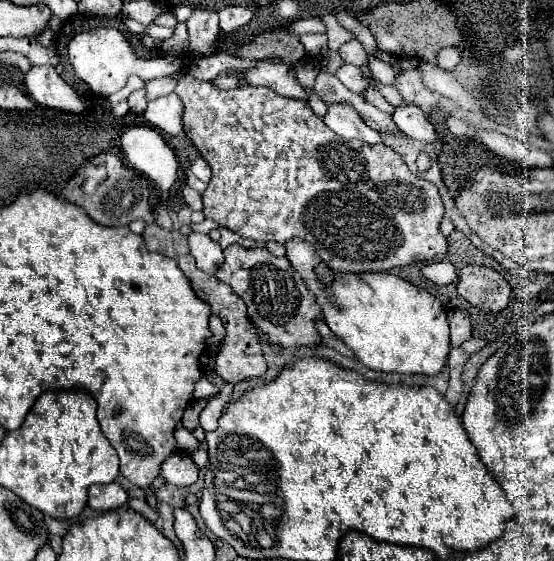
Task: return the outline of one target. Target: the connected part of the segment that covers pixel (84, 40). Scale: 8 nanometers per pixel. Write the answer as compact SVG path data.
M95 28L89 32L81 32L69 42L67 48L69 48L69 58L71 58L71 66L73 66L75 74L99 96L109 96L109 94L121 90L125 86L127 78L133 74L147 82L153 78L171 76L181 66L181 60L177 56L153 58L153 60L139 58L123 34L115 28Z

